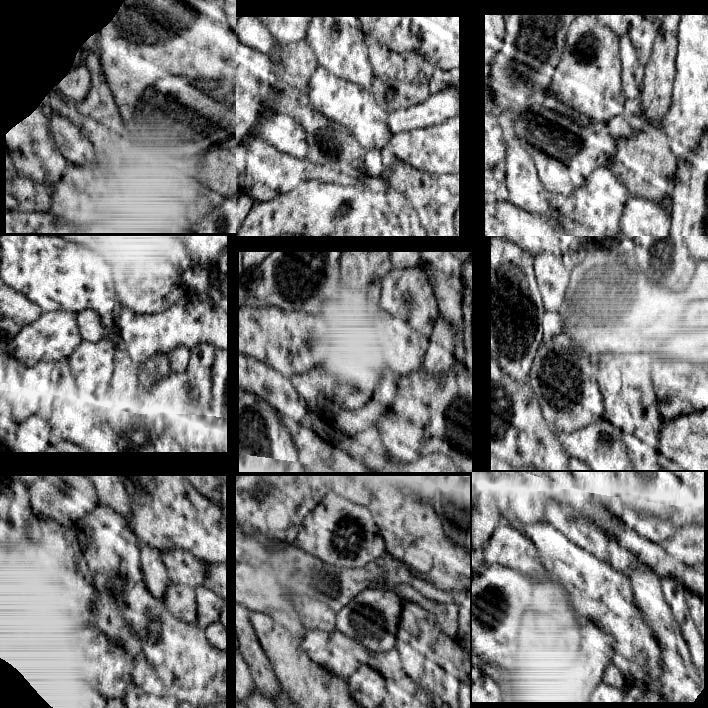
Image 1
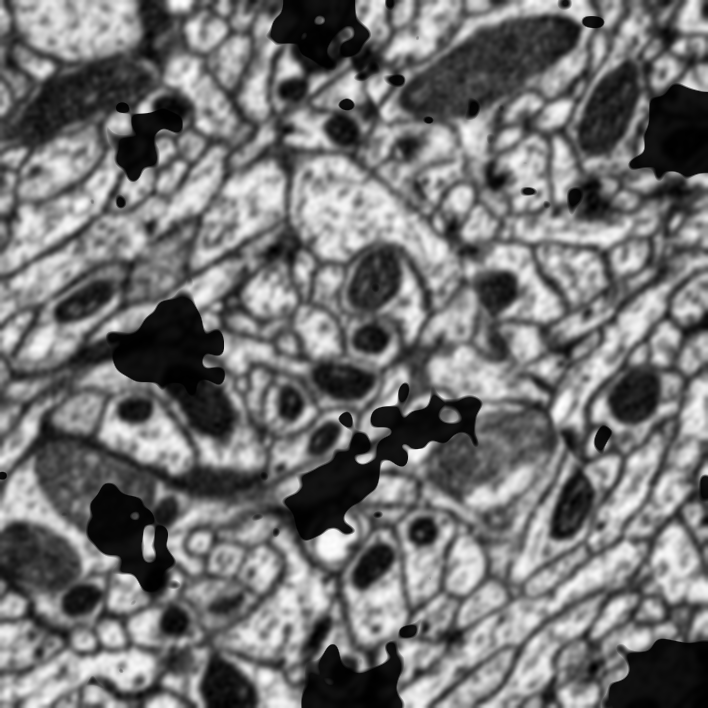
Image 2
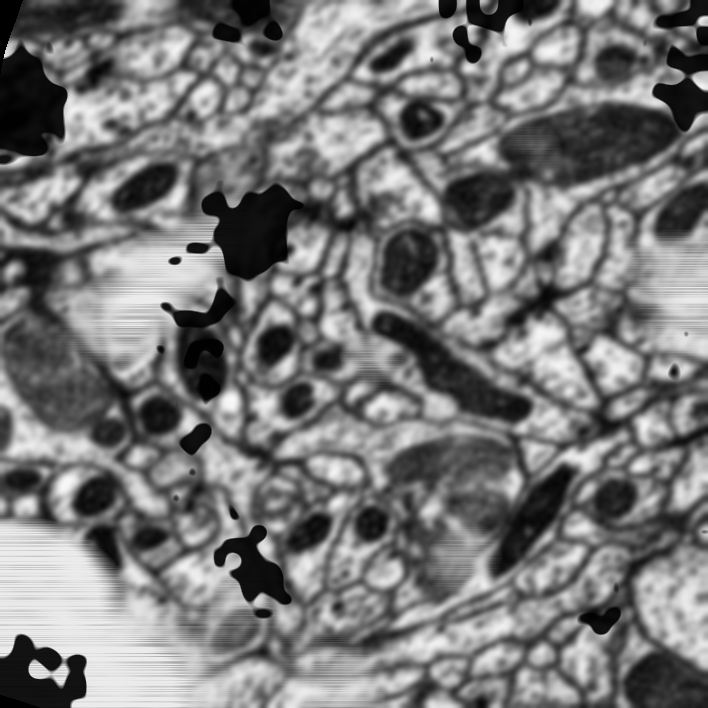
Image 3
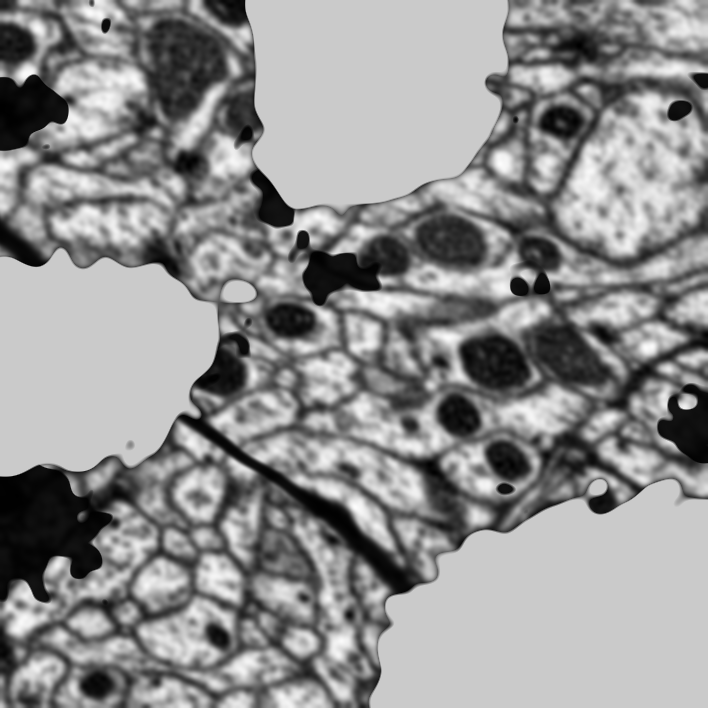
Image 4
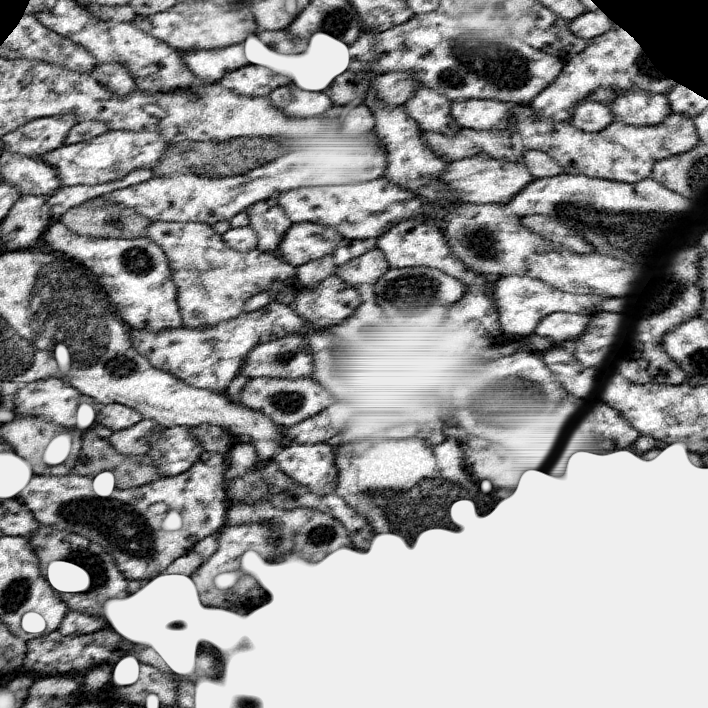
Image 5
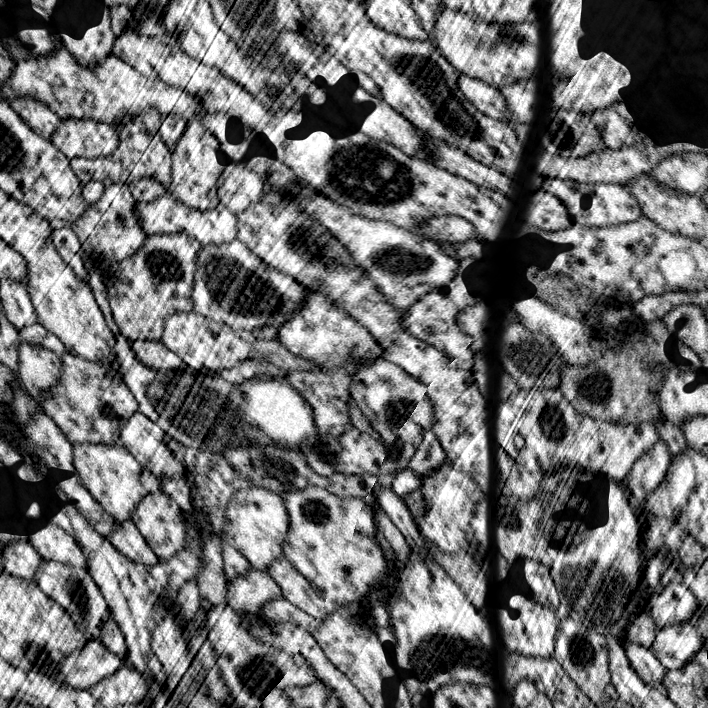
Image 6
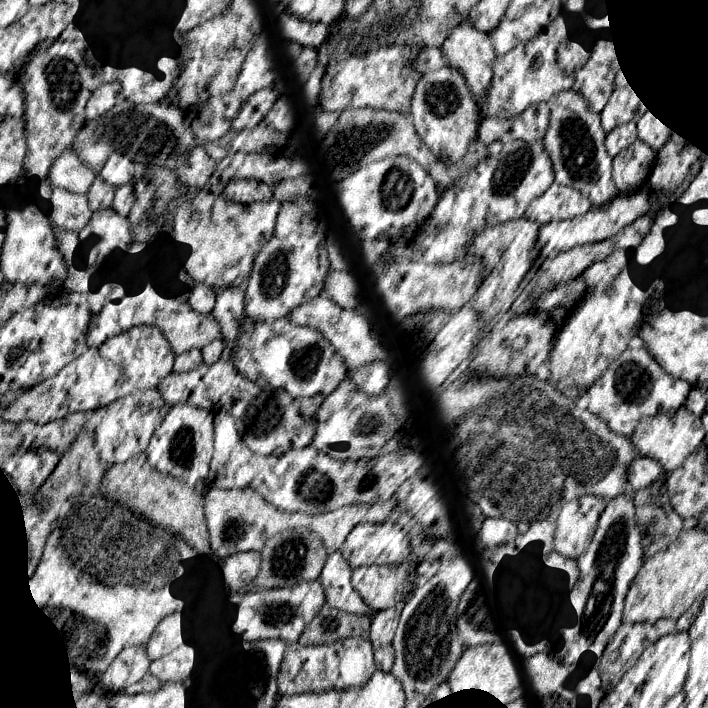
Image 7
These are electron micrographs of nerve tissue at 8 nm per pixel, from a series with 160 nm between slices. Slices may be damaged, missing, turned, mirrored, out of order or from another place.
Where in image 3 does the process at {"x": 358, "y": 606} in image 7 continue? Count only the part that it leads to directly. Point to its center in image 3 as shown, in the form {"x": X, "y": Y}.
{"x": 25, "y": 392}

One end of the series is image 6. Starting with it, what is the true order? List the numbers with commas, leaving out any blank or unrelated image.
6, 5, 2, 3, 7, 1, 4

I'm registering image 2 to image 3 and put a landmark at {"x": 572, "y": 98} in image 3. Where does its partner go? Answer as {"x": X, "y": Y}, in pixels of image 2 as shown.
{"x": 473, "y": 27}

